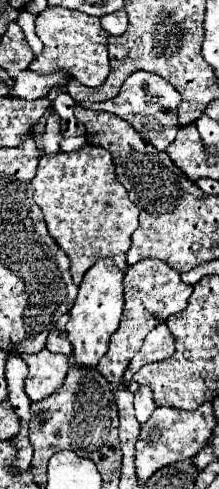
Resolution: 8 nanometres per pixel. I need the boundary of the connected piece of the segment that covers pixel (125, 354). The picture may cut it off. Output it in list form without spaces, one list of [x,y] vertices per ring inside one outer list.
[[[150,259],[138,261],[136,265],[130,265],[130,269],[124,275],[124,313],[120,327],[112,333],[110,345],[106,355],[100,359],[100,365],[96,367],[110,383],[118,383],[122,373],[126,371],[130,359],[140,351],[144,337],[152,331],[152,327],[164,323],[170,315],[180,313],[188,305],[188,297],[192,293],[190,285],[184,285],[180,281],[180,273],[172,269],[166,261],[160,259]]]

